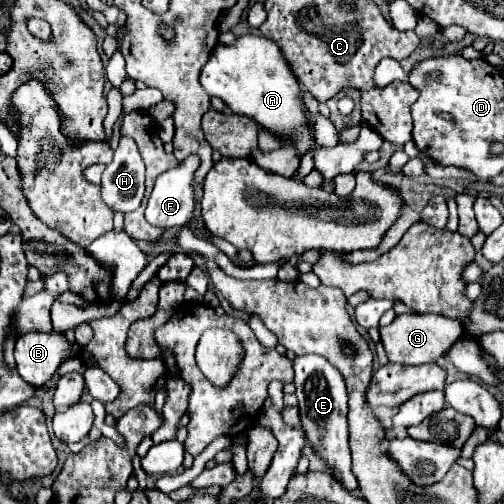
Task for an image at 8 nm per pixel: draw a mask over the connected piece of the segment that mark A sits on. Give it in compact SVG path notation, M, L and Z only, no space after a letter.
M243 35L233 45L219 43L213 49L213 53L209 55L209 61L205 63L205 67L201 69L199 81L211 97L219 97L233 113L253 117L259 125L277 133L289 145L297 147L301 155L305 155L313 147L313 129L311 129L313 121L307 117L307 109L301 101L301 87L297 83L297 77L289 69L289 63L281 57L281 51L277 49L277 45L273 41L269 41L261 35Z

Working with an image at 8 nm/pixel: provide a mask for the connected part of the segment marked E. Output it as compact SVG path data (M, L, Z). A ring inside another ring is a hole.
M299 355L295 357L295 395L299 399L299 417L305 437L327 467L333 477L347 489L357 489L357 477L353 475L351 451L349 451L349 429L347 429L347 389L341 373L321 355Z

